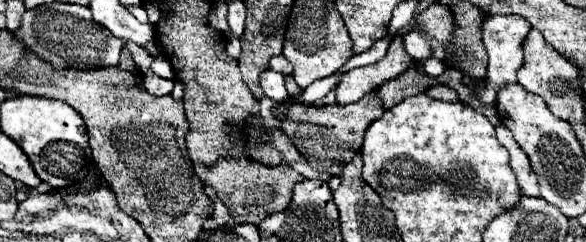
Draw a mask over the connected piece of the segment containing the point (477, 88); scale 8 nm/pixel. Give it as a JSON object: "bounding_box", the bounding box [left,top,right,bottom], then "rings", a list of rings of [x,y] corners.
{"bounding_box":[464,16,530,106],"rings":[[[486,16],[484,22],[482,22],[482,42],[486,46],[486,52],[488,52],[488,76],[482,82],[474,84],[468,76],[464,76],[464,84],[468,84],[478,100],[486,106],[496,106],[496,92],[508,84],[508,82],[518,82],[516,80],[516,72],[518,68],[524,64],[524,56],[522,56],[522,42],[524,38],[528,36],[530,32],[530,24],[520,18],[520,16]]]}

